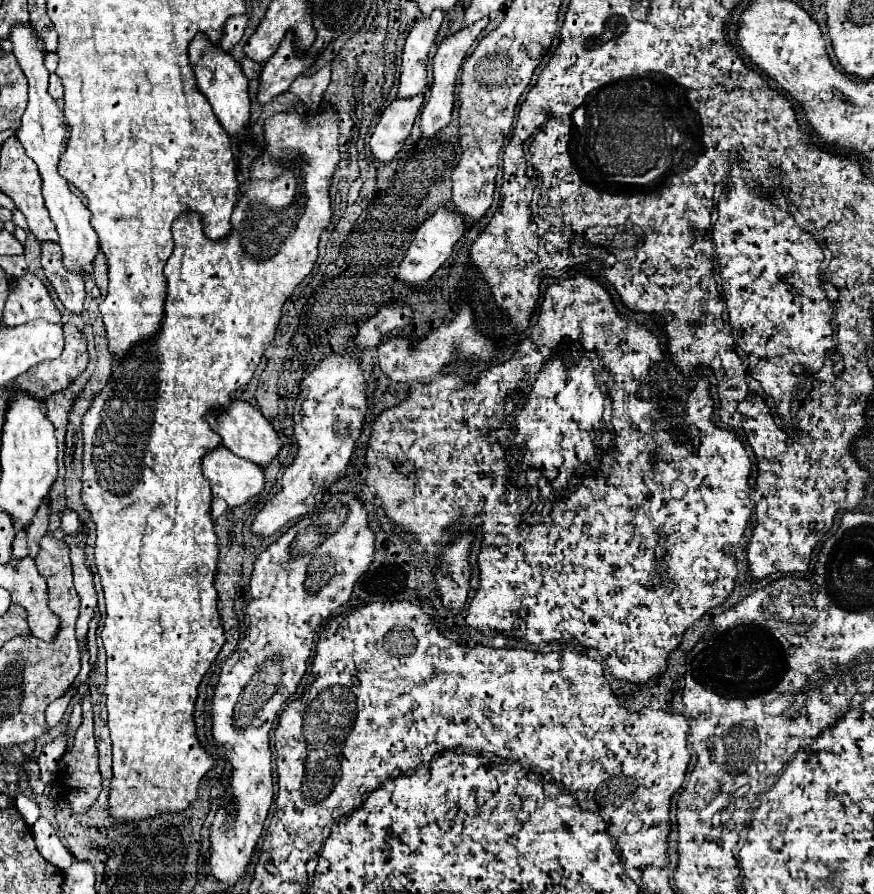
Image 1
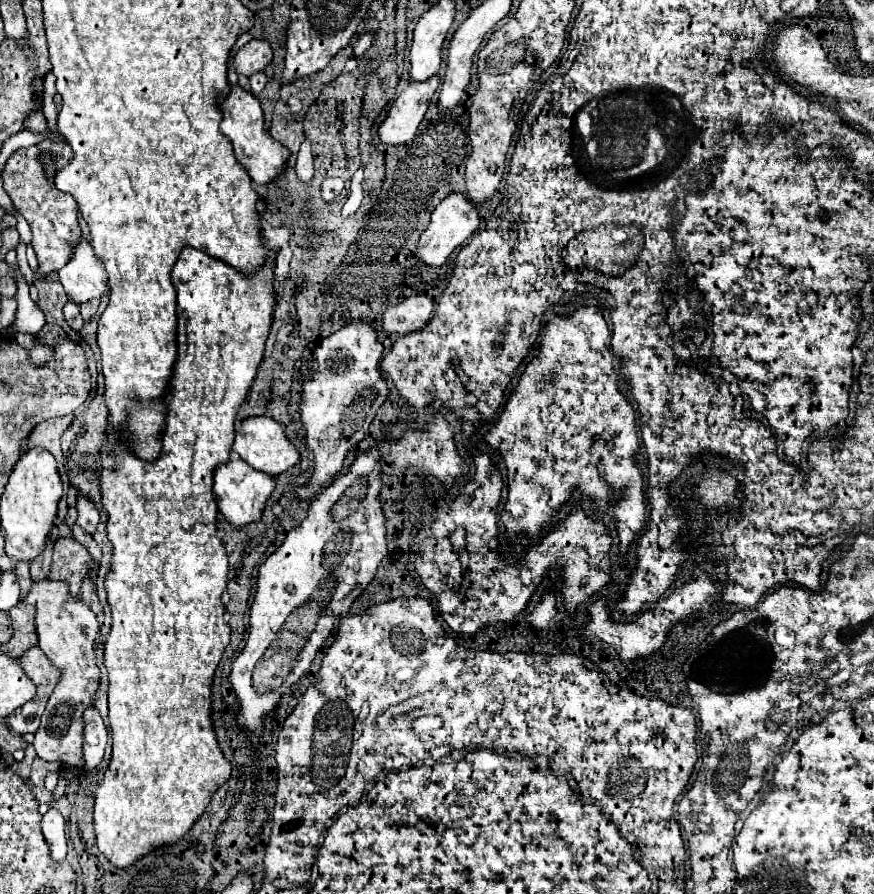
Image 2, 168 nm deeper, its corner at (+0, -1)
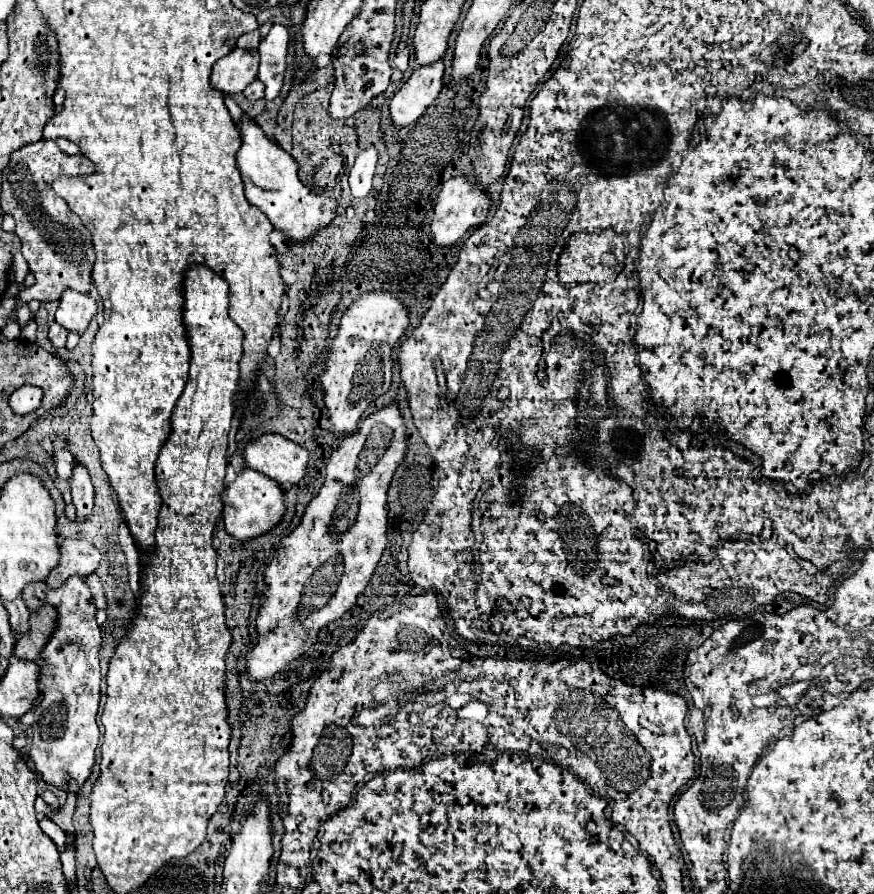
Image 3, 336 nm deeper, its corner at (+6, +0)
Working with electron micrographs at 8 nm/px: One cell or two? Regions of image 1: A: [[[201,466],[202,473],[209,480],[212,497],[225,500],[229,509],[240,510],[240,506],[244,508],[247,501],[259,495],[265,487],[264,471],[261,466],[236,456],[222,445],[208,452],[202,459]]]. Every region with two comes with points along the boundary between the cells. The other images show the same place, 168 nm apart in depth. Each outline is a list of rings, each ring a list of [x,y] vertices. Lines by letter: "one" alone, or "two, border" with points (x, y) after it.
A: one

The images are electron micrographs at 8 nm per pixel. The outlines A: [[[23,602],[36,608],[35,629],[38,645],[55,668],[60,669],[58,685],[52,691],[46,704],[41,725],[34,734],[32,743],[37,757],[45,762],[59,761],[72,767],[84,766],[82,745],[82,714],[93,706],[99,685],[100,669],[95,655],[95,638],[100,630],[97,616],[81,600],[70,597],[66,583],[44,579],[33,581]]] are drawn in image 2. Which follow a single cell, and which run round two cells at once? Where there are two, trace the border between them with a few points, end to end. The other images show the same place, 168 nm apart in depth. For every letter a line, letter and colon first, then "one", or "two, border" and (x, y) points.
A: one

